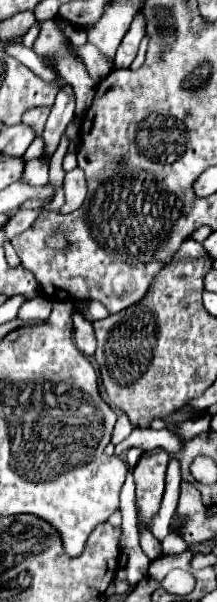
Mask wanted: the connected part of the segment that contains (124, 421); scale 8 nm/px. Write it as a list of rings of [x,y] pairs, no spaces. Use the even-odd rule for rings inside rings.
[[[119,415],[117,425],[115,425],[115,431],[113,431],[113,439],[111,439],[111,443],[113,443],[113,445],[121,443],[121,441],[131,433],[131,431],[133,431],[133,425],[129,423],[127,415]]]

